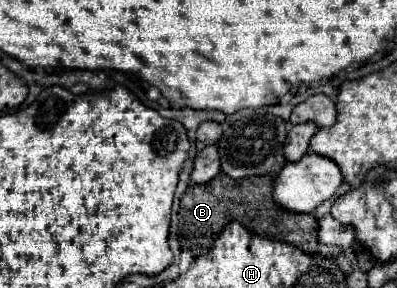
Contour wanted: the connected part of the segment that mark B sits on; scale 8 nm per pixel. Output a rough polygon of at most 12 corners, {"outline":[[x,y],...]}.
{"outline":[[269,176],[189,184],[169,246],[195,258],[225,224],[317,254],[317,220],[273,202]]}

